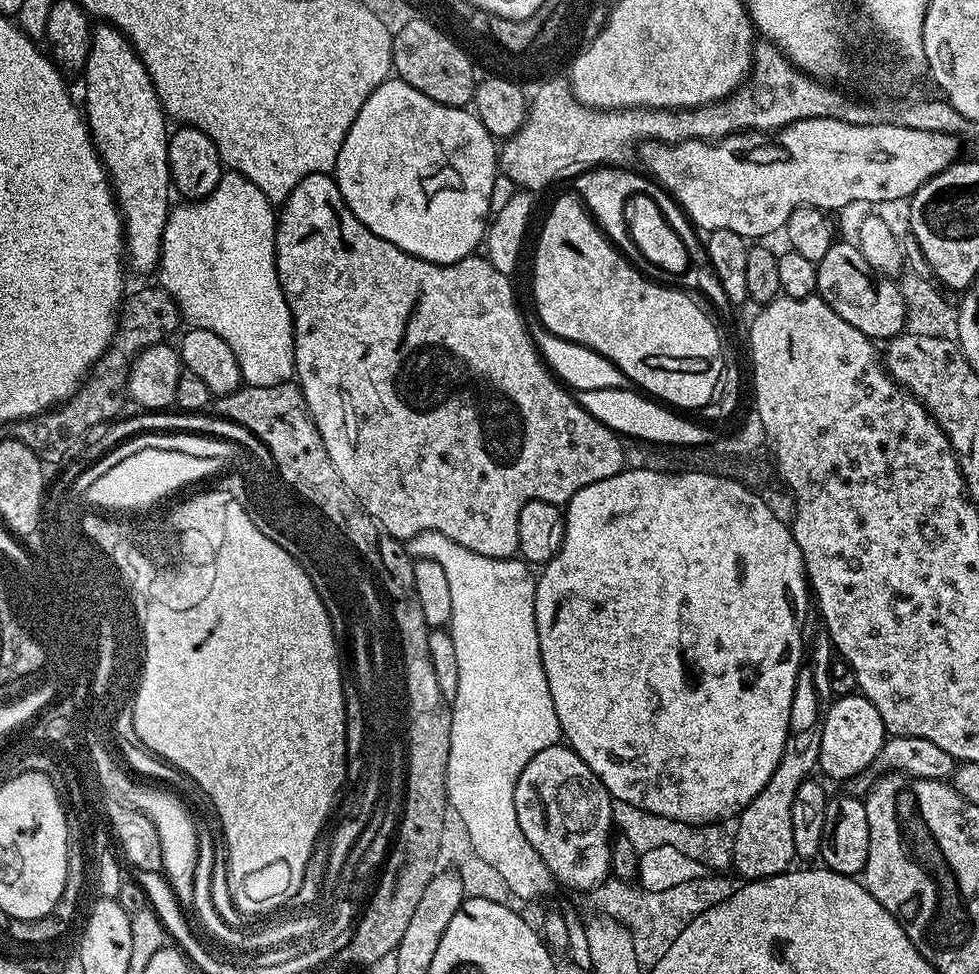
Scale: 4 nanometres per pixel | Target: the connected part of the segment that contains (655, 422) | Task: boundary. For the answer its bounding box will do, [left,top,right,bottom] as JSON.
[575,390,715,447]

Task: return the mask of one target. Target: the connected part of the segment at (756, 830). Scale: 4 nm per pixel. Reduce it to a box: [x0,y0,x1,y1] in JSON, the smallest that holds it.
[730,708,824,882]

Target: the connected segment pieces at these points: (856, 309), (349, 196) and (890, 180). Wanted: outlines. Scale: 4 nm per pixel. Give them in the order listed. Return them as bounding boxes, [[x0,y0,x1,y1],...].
[[816,242,907,342],[334,78,498,264],[638,118,961,238]]

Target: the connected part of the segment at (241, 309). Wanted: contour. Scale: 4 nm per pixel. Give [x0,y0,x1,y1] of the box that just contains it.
[159,171,296,386]

